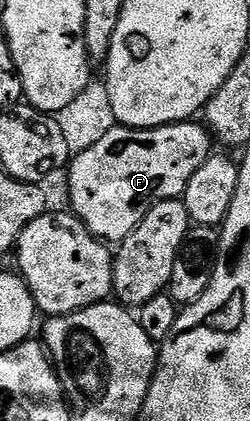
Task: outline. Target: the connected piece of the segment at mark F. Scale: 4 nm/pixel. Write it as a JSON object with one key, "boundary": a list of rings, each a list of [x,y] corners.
{"boundary":[[[200,122],[167,124],[161,128],[115,126],[97,145],[76,154],[67,165],[70,211],[98,240],[119,245],[146,218],[150,206],[183,197],[198,166],[213,155],[212,144],[212,133]]]}

